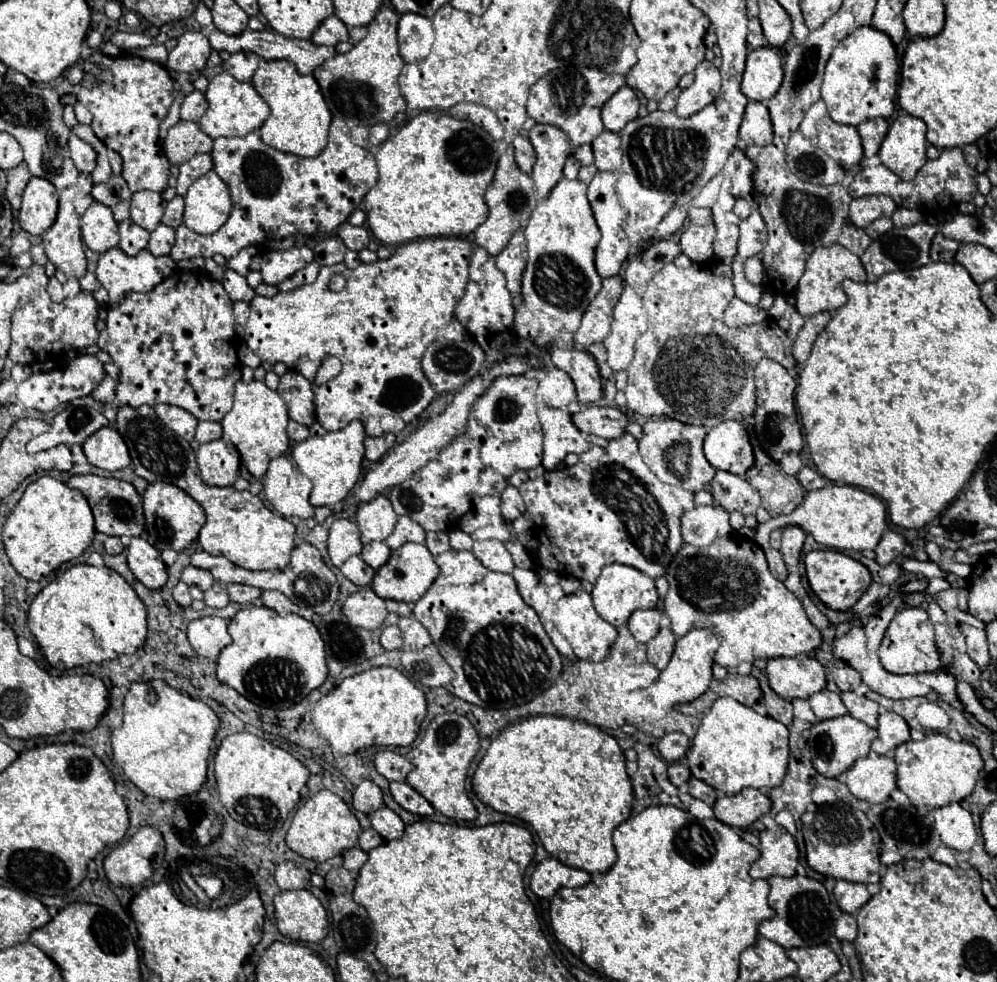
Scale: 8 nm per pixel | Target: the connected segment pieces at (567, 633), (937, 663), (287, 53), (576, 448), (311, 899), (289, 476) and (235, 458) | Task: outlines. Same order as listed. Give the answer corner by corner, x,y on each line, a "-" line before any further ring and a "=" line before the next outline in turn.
576,590
572,594
564,594
560,600
558,600
558,610
556,614
552,616
552,622
554,626
558,628
558,632
568,640
568,644
572,646
576,658
580,660
602,660
606,654
608,654
608,648
612,646
612,642
616,640
618,636
618,630
616,626
608,624
592,606
592,596
584,590
=
900,608
878,648
878,656
882,660
882,666
888,672
894,674
918,674
918,672
936,672
936,668
942,668
940,652
934,642
934,626
930,622
930,616
924,608
=
214,30
210,36
210,46
214,50
226,50
230,54
236,54
236,52
252,52
256,54
258,58
264,58
264,60
274,60
274,58
282,58
282,60
290,60
296,64
298,72
302,74
312,74
324,60
328,60
332,54
334,54
334,48
332,46
318,46
314,44
312,40
298,40
298,38
286,38
274,30
262,30
262,32
254,32
254,30
244,30
242,34
236,34
236,36
230,36
230,34
224,34
220,30
=
544,404
538,406
538,418
544,432
544,468
564,468
564,456
570,452
586,452
592,444
586,436
574,426
570,412
548,408
=
306,888
274,896
278,930
296,942
320,942
326,936
328,912
=
278,456
270,460
268,472
264,476
264,492
272,506
286,518
312,518
314,506
308,498
312,492
312,482
296,468
288,456
=
224,438
200,444
196,458
200,474
210,486
232,486
240,476
240,454

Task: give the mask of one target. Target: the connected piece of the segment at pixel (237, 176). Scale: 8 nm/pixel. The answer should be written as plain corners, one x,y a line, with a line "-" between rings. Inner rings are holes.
334,118
330,124
330,142
326,150
314,158
280,152
266,146
258,132
250,132
240,138
216,138
212,162
214,172
230,186
234,200
232,212
224,228
211,235
196,234
188,226
180,224
170,252
175,262
196,257
210,258
216,254
234,256
244,246
259,244
266,238
284,238
290,232
320,239
348,220
368,194
368,188
376,184
378,176
374,156
352,142
350,128
340,118
-
318,182
326,182
326,190
318,190

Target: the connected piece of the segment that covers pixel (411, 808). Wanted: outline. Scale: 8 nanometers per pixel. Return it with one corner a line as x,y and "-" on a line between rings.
390,782
390,790
394,800
408,812
412,814
420,814
420,816
432,816
434,808
432,804
428,804
428,800
424,800
424,796
420,796
420,792
416,792
408,782

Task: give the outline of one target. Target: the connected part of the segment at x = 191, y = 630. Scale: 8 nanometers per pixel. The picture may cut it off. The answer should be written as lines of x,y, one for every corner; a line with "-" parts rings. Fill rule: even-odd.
218,616
196,618
188,624
188,642
200,656
216,660
222,648
226,648
232,642
226,624
228,622

